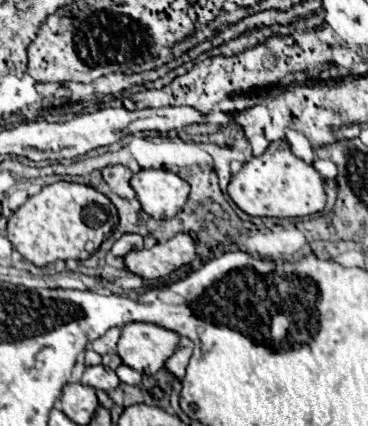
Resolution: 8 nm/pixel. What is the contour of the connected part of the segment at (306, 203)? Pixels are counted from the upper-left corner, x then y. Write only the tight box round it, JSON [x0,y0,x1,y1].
[228,140,326,218]

